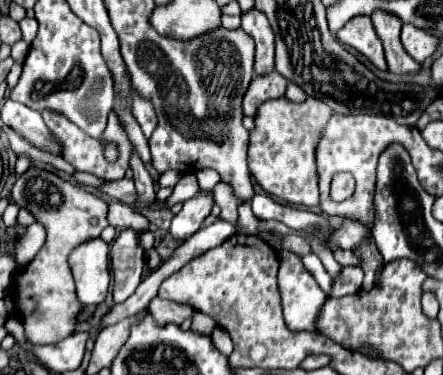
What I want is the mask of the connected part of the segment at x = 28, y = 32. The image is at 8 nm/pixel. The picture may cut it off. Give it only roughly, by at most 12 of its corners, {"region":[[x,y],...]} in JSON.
{"region":[[25,17],[19,25],[23,41],[31,43],[37,33],[37,19]]}

